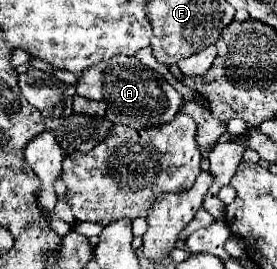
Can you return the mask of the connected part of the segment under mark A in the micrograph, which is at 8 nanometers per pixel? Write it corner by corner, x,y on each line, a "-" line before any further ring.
117,55
109,61
103,61
99,65
93,65
91,69
85,69
83,77
77,83
77,95
87,99
105,101
107,117
113,123
121,125
141,125
141,127
153,127
161,123
169,123
181,105
179,93
169,85
169,81
153,71
151,67
143,65
133,55

